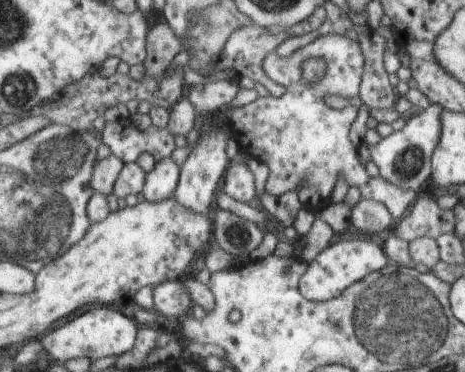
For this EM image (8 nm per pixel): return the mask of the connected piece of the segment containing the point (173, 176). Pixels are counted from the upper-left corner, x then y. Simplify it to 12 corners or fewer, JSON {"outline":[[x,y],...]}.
{"outline":[[171,156],[146,173],[140,198],[174,195],[180,169]]}

